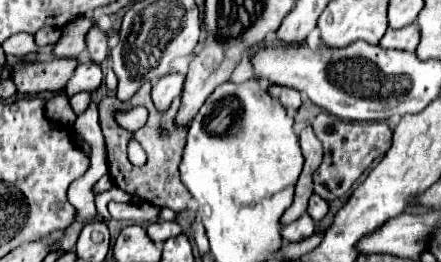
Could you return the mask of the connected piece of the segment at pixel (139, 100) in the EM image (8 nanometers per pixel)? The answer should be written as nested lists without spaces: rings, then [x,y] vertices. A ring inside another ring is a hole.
[[[145,82],[129,102],[121,102],[117,96],[105,96],[99,102],[99,124],[101,124],[103,136],[105,136],[105,146],[107,146],[109,176],[113,178],[115,186],[129,192],[131,196],[135,196],[135,198],[139,198],[143,202],[155,204],[159,208],[165,206],[165,208],[171,208],[173,212],[181,212],[181,210],[187,208],[187,202],[191,200],[189,190],[185,188],[185,184],[179,178],[179,162],[181,162],[181,154],[183,154],[183,146],[185,146],[187,128],[175,128],[173,126],[173,120],[175,120],[175,114],[177,114],[177,108],[179,108],[181,100],[179,98],[173,100],[171,108],[161,114],[153,106],[151,90],[152,85]],[[133,106],[145,106],[149,110],[147,124],[137,132],[129,132],[125,128],[121,128],[115,122],[115,116],[113,116],[117,110],[129,110]],[[129,138],[135,138],[143,146],[143,150],[147,152],[147,164],[141,166],[141,168],[133,166],[129,162],[129,158],[127,158],[127,142],[129,142]]]

